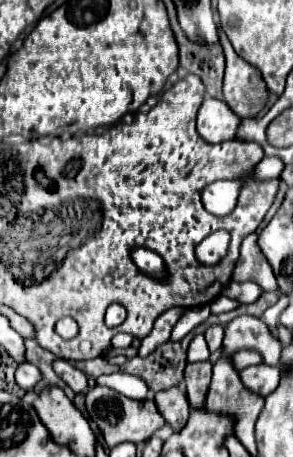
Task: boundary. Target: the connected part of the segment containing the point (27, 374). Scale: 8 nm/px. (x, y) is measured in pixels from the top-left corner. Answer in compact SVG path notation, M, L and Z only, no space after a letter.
M22 363L18 365L16 369L16 383L22 387L22 389L34 389L34 385L42 381L42 373L36 365L32 363Z

